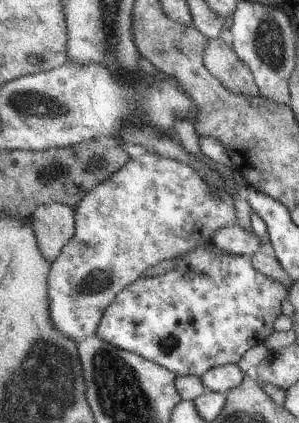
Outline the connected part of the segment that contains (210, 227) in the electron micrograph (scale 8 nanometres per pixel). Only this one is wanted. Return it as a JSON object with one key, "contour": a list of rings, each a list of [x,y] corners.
{"contour":[[[151,151],[138,152],[137,155],[133,154],[133,158],[125,166],[116,170],[113,176],[110,176],[106,181],[103,181],[100,185],[91,189],[75,206],[75,211],[76,233],[71,239],[71,242],[67,244],[64,251],[59,255],[59,258],[52,263],[52,271],[50,272],[50,309],[52,310],[54,325],[63,334],[69,335],[70,338],[74,338],[77,342],[96,334],[105,311],[113,304],[117,295],[119,295],[124,288],[132,285],[137,279],[145,276],[147,268],[157,266],[159,262],[177,260],[179,257],[184,257],[186,254],[192,253],[199,247],[205,247],[206,245],[211,246],[217,231],[225,227],[235,227],[238,225],[237,222],[239,222],[239,220],[237,220],[235,204],[233,204],[233,200],[231,200],[231,196],[229,196],[228,193],[216,193],[212,191],[209,182],[189,163],[184,163],[177,159],[170,159],[169,157],[164,157],[159,153]]]}

